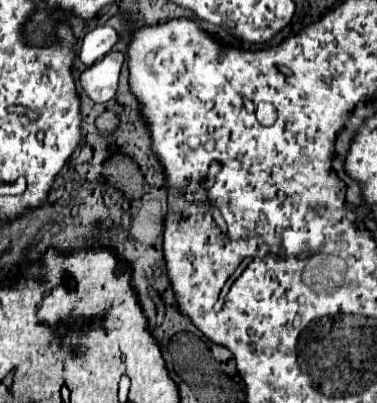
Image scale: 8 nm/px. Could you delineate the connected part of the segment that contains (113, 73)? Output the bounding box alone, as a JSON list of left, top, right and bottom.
[80,51,125,103]

